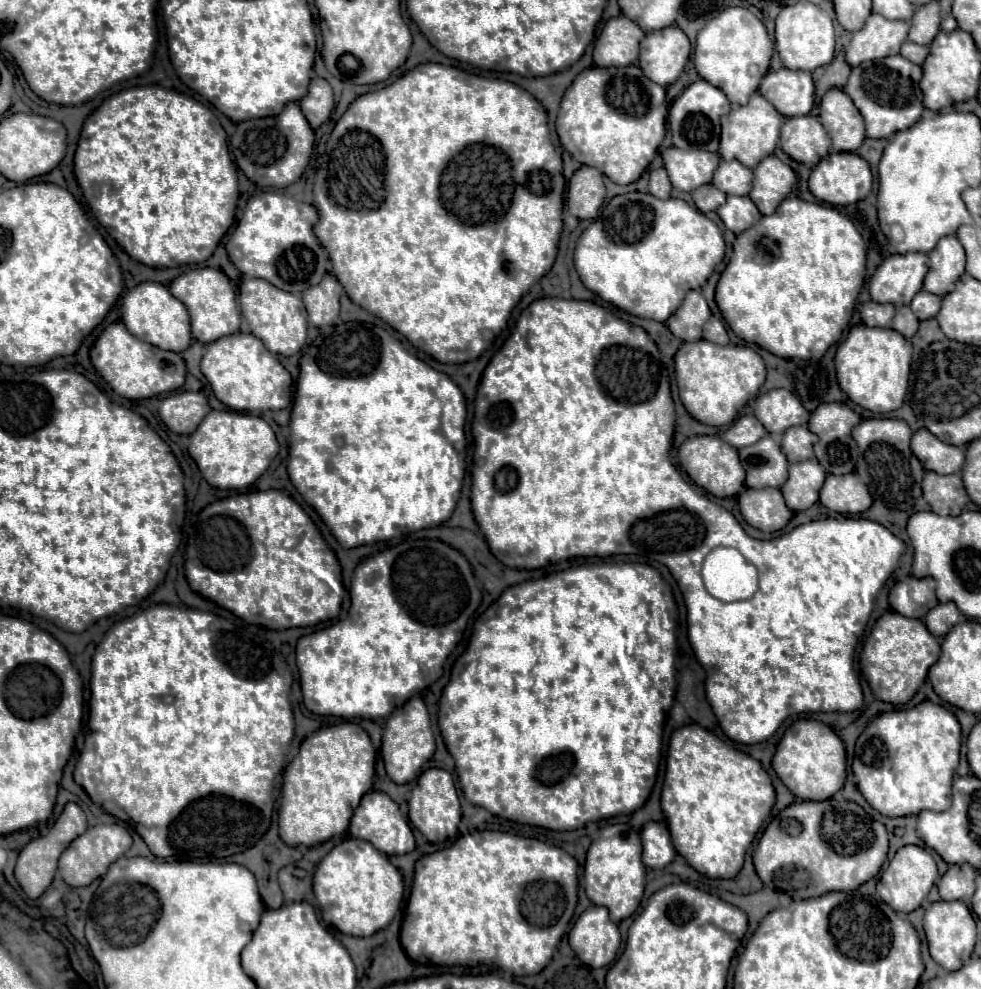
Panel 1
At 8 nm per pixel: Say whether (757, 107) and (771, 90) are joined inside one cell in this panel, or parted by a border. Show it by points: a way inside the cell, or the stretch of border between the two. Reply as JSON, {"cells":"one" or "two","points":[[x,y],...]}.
{"cells":"two","points":[[758,91],[786,118]]}

